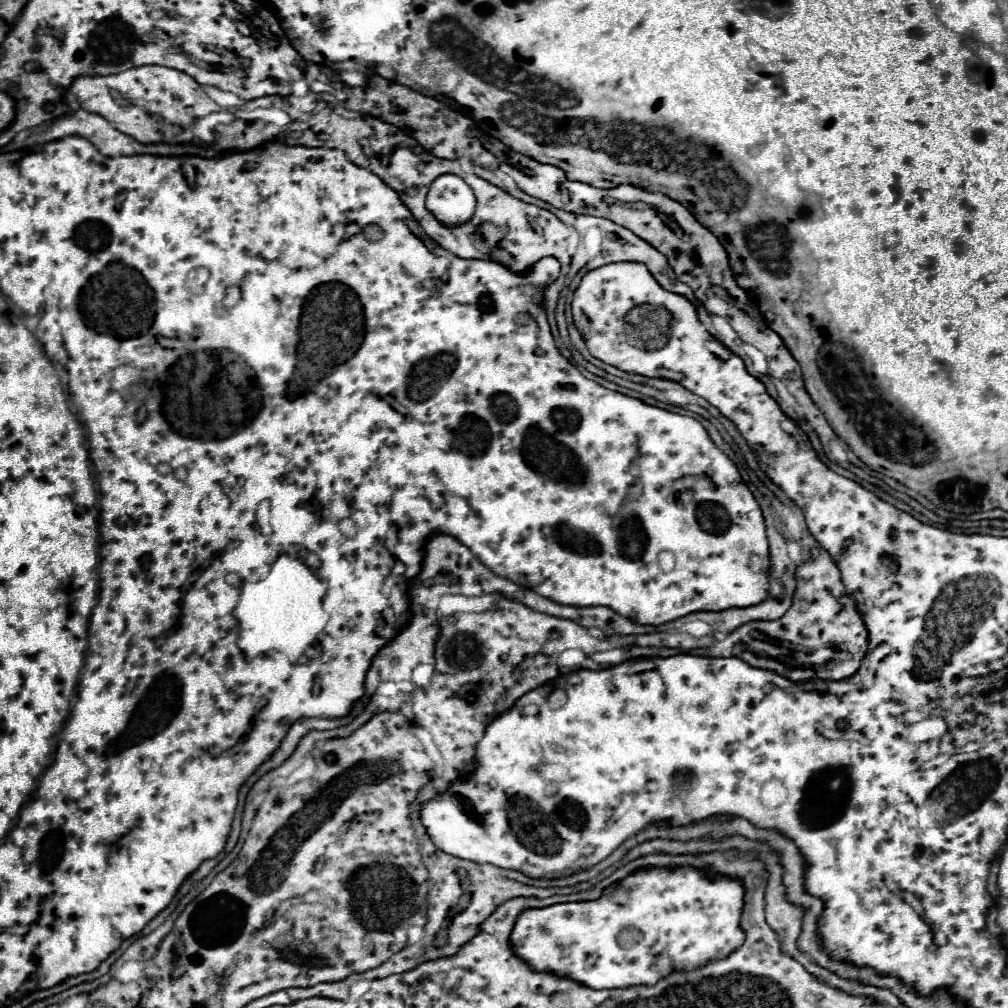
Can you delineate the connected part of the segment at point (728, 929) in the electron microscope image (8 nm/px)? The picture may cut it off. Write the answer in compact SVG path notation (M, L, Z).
M651 869L651 871L643 871L643 873L633 873L627 879L623 879L621 883L605 889L603 897L599 901L587 901L587 903L563 903L563 905L551 905L545 909L527 909L519 915L515 929L511 933L511 945L513 951L523 957L533 969L537 971L553 971L559 973L563 977L575 979L591 989L615 989L615 987L629 987L629 985L653 985L657 983L661 977L665 977L667 973L671 973L673 969L681 969L683 963L687 969L697 969L701 965L705 965L707 959L715 959L715 957L723 957L727 953L731 953L735 947L741 945L743 941L743 931L739 927L739 919L741 919L741 909L743 909L743 887L739 881L733 879L725 879L725 877L717 877L717 879L707 879L703 873L695 871L695 869L675 869L675 871L665 871L665 869Z

